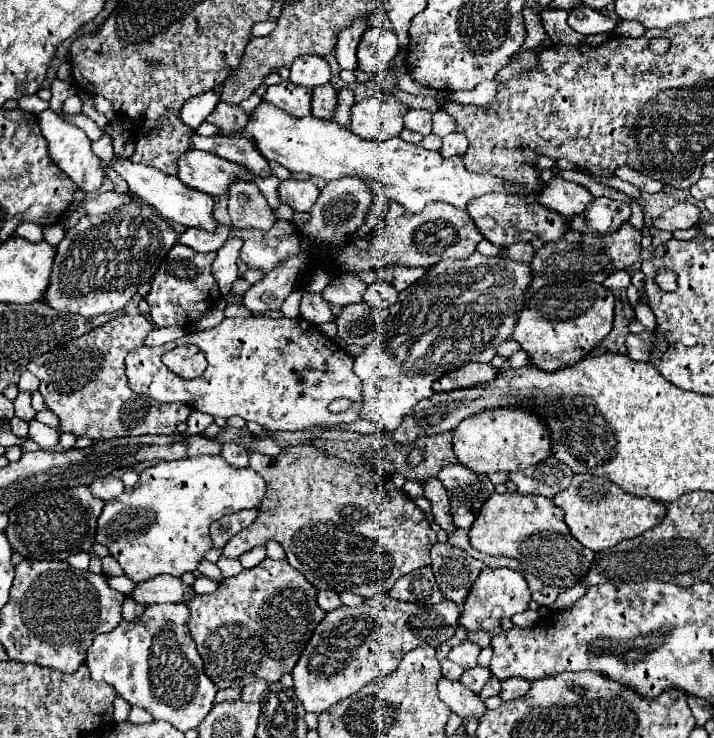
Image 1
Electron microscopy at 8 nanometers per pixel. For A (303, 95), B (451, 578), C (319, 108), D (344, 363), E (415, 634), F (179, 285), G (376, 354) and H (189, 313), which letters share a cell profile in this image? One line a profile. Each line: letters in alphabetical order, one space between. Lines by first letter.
A
B
C
D
E
F H
G

